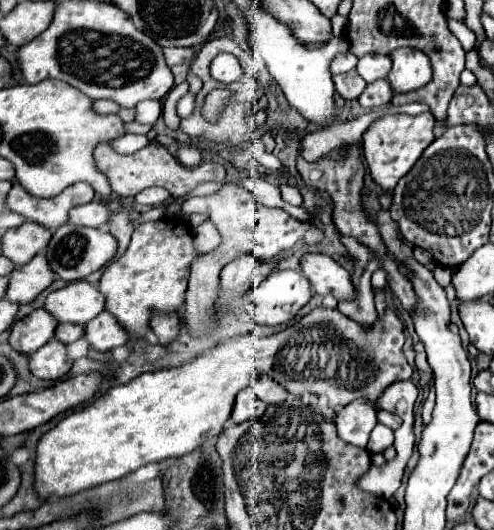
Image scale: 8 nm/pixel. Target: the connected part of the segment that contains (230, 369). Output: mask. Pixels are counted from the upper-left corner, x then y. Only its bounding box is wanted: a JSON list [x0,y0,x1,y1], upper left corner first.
[34,307,412,501]

